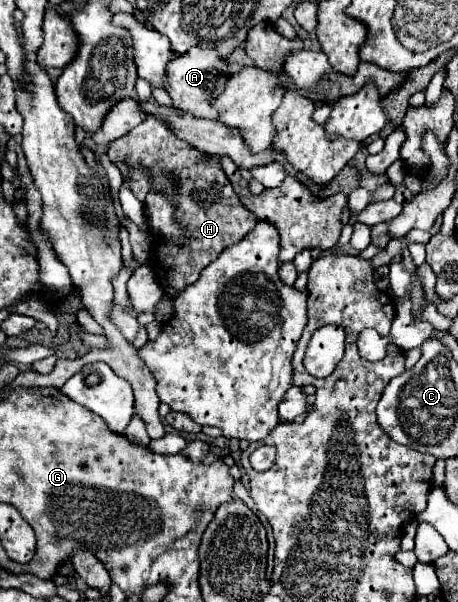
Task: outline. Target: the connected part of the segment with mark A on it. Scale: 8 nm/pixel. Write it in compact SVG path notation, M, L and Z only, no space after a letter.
M195 46L195 50L189 50L183 56L175 56L167 64L165 90L171 96L173 106L177 110L199 114L201 118L215 118L215 108L211 106L211 98L215 98L215 94L223 92L223 86L227 84L227 78L229 78L227 70L229 70L229 64L225 60L221 60L215 54L215 50Z

